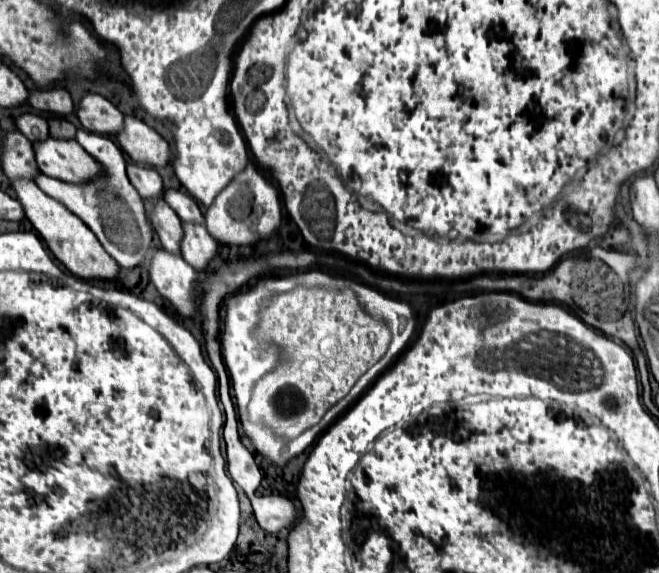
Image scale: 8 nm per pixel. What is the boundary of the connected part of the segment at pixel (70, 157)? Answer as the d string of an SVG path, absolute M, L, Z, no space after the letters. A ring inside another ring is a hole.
M48 138L34 144L38 168L46 176L56 176L56 180L84 184L84 180L94 180L104 172L76 140L56 140Z

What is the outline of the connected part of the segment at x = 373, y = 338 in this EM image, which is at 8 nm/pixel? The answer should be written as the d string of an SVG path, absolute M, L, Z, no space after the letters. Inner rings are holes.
M302 286L264 304L256 336L282 346L288 364L258 380L248 402L250 420L272 426L288 440L318 424L326 410L342 400L356 380L386 354L390 344L390 330L362 312L352 292Z

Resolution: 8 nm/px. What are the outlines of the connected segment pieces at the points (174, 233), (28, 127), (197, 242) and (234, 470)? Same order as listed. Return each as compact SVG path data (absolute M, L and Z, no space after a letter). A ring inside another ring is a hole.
M158 198L154 204L154 210L150 214L150 222L164 246L164 250L176 252L176 256L180 256L180 236L182 236L182 222L176 216L176 212L172 212L172 208L168 208L168 204Z
M34 112L22 114L16 120L16 126L20 128L20 132L24 132L24 136L28 136L28 140L32 140L32 144L36 140L44 140L44 136L48 136L48 122L46 122L46 118L42 118L40 114L34 114Z
M184 224L182 258L198 272L206 272L210 262L218 256L218 242L202 224Z
M222 396L226 422L224 422L224 442L228 452L228 470L234 482L238 482L248 496L256 492L260 486L262 474L254 462L254 454L242 444L240 432L238 432L238 418L234 414L234 402L230 396Z

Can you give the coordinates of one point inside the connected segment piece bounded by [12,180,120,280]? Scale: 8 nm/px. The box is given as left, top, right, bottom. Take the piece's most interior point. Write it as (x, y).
(69, 239)

